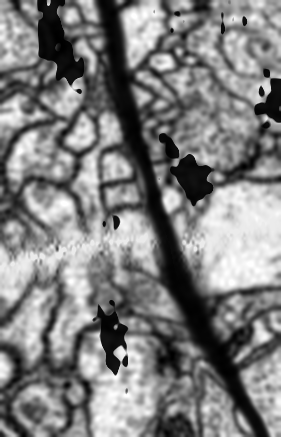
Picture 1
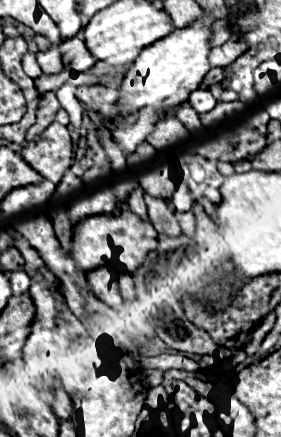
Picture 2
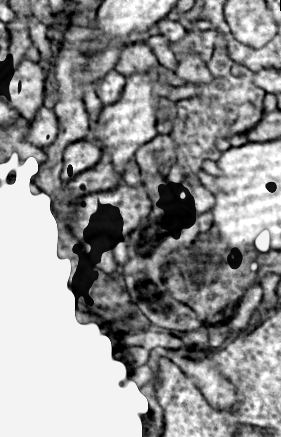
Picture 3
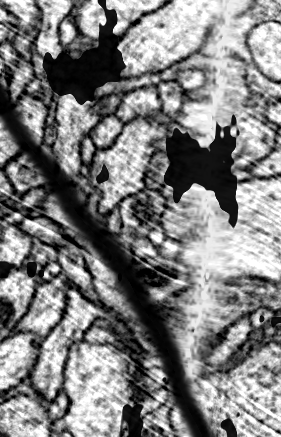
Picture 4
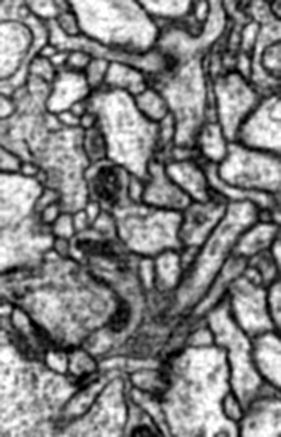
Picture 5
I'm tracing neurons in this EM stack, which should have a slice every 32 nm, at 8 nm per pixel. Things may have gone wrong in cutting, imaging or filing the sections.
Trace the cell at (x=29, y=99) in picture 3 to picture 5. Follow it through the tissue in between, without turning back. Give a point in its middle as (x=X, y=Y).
(x=235, y=100)

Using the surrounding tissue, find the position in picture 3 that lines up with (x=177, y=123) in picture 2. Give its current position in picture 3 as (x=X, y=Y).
(x=146, y=50)

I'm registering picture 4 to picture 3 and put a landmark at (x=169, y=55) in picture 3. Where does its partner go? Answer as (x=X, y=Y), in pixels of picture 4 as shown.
(x=176, y=103)

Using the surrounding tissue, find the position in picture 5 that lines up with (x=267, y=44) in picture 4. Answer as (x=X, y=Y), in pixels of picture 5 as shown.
(x=15, y=43)

